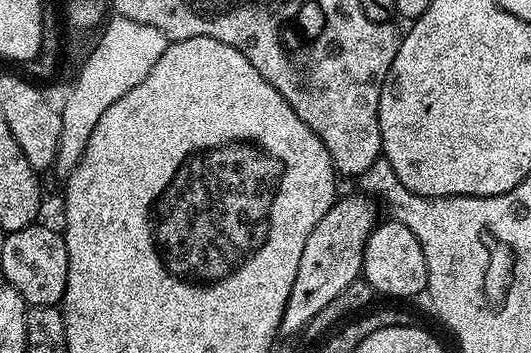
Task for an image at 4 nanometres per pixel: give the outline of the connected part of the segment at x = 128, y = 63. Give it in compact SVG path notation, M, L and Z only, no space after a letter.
M115 18L104 27L98 46L92 48L90 56L83 61L83 67L74 77L75 85L72 86L67 101L61 104L61 138L57 142L53 165L53 172L60 176L60 181L66 182L73 170L77 170L77 162L81 162L85 154L93 126L101 122L101 114L105 114L105 110L109 110L117 98L129 94L129 90L133 90L133 86L137 86L137 82L141 82L141 78L153 70L157 58L161 58L168 43L167 37L153 26L145 26L141 22Z

